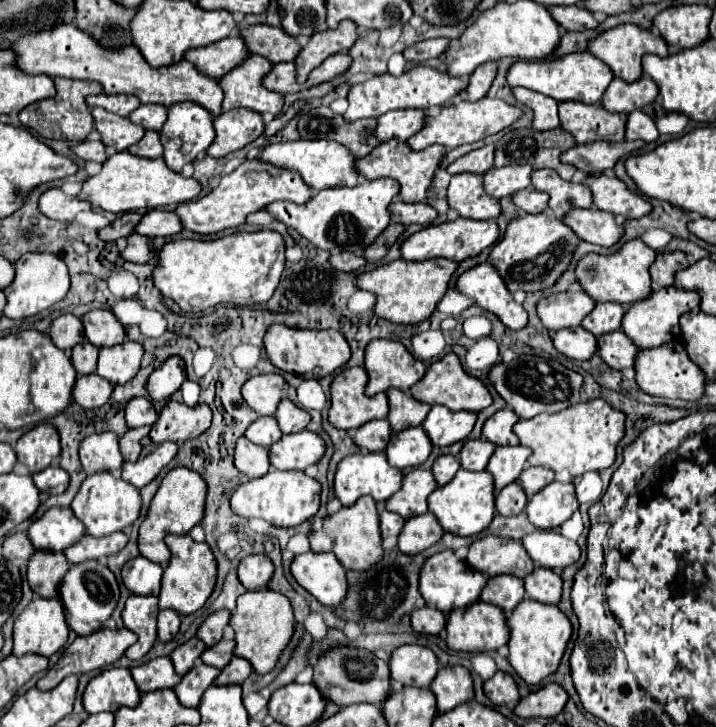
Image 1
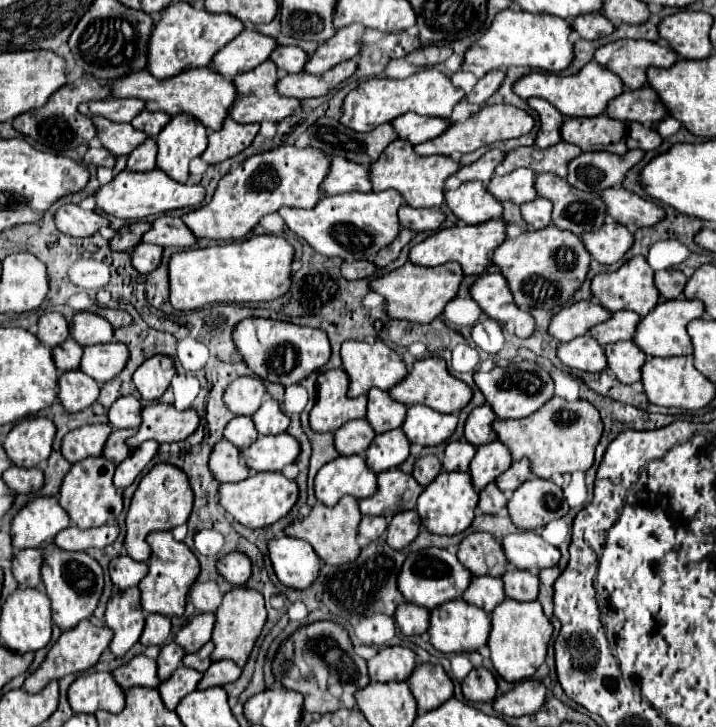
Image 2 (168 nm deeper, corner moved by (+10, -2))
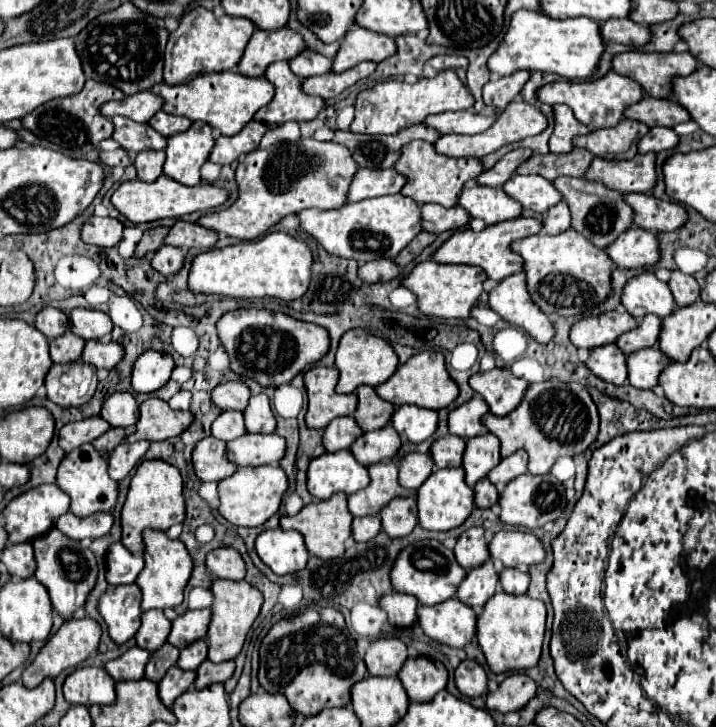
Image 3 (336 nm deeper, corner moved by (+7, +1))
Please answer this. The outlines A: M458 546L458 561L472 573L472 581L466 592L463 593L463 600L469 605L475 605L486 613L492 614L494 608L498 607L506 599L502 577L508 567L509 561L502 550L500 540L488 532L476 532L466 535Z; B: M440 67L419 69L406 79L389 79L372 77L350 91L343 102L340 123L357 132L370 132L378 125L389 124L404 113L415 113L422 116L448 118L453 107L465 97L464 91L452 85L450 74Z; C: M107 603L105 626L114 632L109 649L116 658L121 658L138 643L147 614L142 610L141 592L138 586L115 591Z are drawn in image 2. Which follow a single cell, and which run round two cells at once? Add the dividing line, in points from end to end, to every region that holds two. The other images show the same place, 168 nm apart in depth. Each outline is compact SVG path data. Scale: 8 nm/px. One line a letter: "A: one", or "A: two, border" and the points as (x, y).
A: two, border (473, 576), (490, 574), (500, 578)
B: one
C: one

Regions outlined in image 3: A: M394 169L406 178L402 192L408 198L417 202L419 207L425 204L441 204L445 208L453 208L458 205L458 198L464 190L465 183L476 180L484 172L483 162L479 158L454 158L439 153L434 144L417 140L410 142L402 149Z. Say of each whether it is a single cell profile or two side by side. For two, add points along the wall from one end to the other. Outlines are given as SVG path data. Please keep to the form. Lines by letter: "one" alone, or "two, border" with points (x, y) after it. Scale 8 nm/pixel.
A: one

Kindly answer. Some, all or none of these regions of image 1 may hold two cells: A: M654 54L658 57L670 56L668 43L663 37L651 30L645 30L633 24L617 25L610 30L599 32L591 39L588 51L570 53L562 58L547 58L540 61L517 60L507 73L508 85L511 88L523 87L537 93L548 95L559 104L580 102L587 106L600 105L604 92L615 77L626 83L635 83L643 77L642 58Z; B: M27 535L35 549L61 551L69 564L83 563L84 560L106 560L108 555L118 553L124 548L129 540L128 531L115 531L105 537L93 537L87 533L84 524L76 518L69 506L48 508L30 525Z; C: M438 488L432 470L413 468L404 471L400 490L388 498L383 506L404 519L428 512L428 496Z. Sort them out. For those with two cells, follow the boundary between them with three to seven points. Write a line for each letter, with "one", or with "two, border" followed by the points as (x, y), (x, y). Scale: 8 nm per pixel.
A: two, border (587, 51), (597, 56), (615, 76)
B: two, border (86, 533), (74, 542), (63, 551)
C: one

